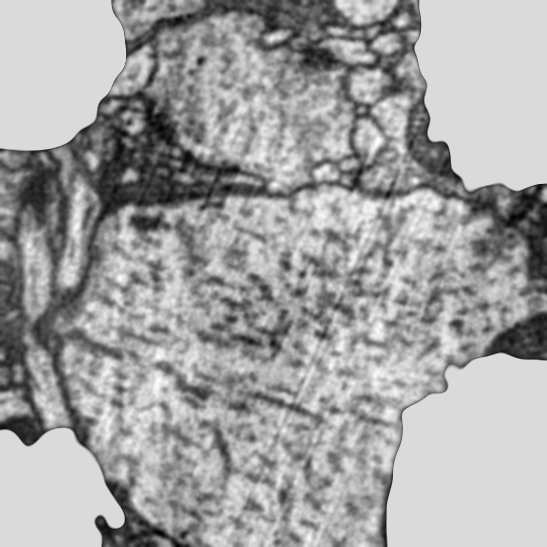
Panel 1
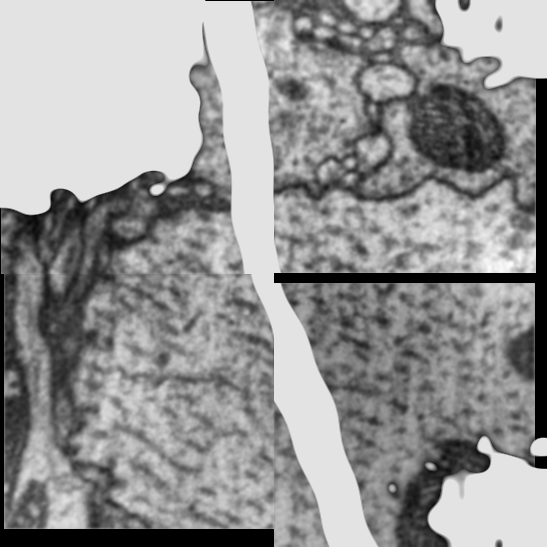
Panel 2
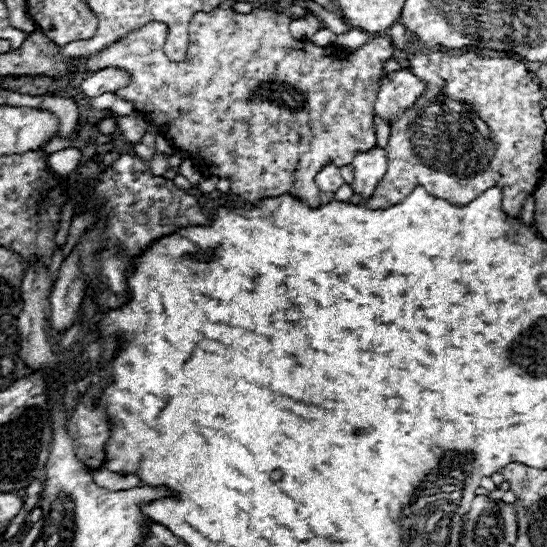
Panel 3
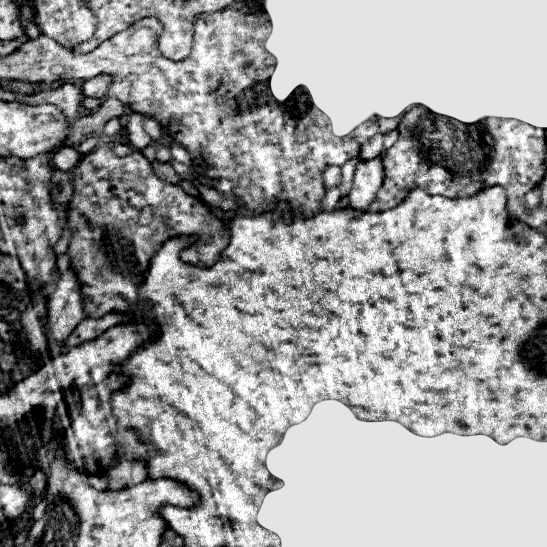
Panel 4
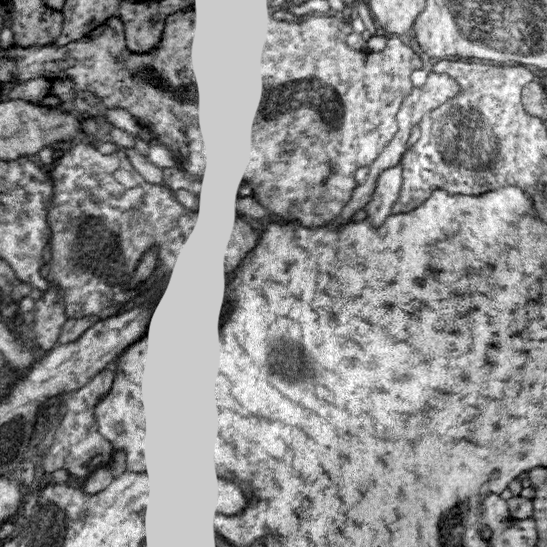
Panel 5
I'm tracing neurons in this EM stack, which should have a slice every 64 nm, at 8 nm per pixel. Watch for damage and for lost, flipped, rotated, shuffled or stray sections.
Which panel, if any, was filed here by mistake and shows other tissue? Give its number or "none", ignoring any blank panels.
none

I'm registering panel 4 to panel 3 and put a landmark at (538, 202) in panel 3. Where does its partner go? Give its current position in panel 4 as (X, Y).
(538, 202)

